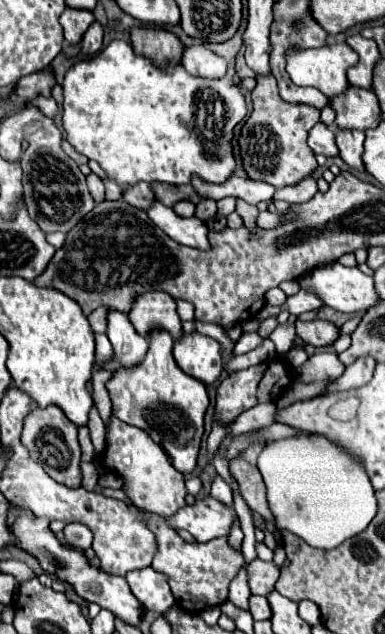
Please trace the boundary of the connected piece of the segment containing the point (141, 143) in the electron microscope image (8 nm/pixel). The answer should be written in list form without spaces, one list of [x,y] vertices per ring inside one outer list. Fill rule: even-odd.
[[[113,39],[105,49],[93,57],[77,61],[63,79],[63,129],[67,141],[83,153],[87,159],[95,159],[119,187],[133,185],[137,181],[163,181],[171,185],[183,185],[191,181],[191,175],[199,175],[209,183],[223,183],[235,169],[233,159],[233,127],[247,115],[245,99],[231,75],[225,79],[201,79],[191,77],[181,65],[169,69],[157,69],[149,59],[133,53],[131,45]],[[211,93],[209,101],[203,101],[207,111],[201,129],[197,127],[199,117],[199,95]]]

